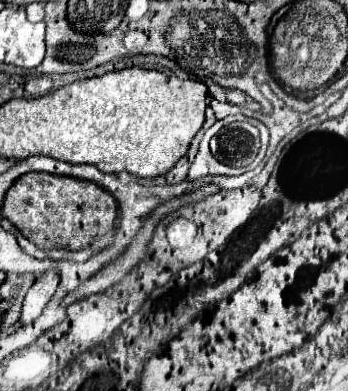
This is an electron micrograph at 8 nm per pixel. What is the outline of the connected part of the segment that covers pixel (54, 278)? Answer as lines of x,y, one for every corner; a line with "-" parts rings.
47,272
45,276
35,280
35,284
31,286
31,290
27,292
27,296
23,300
19,326
27,326
41,316
41,312
45,310
45,306
53,298
53,294
57,290
57,284
59,284
59,276
55,272

